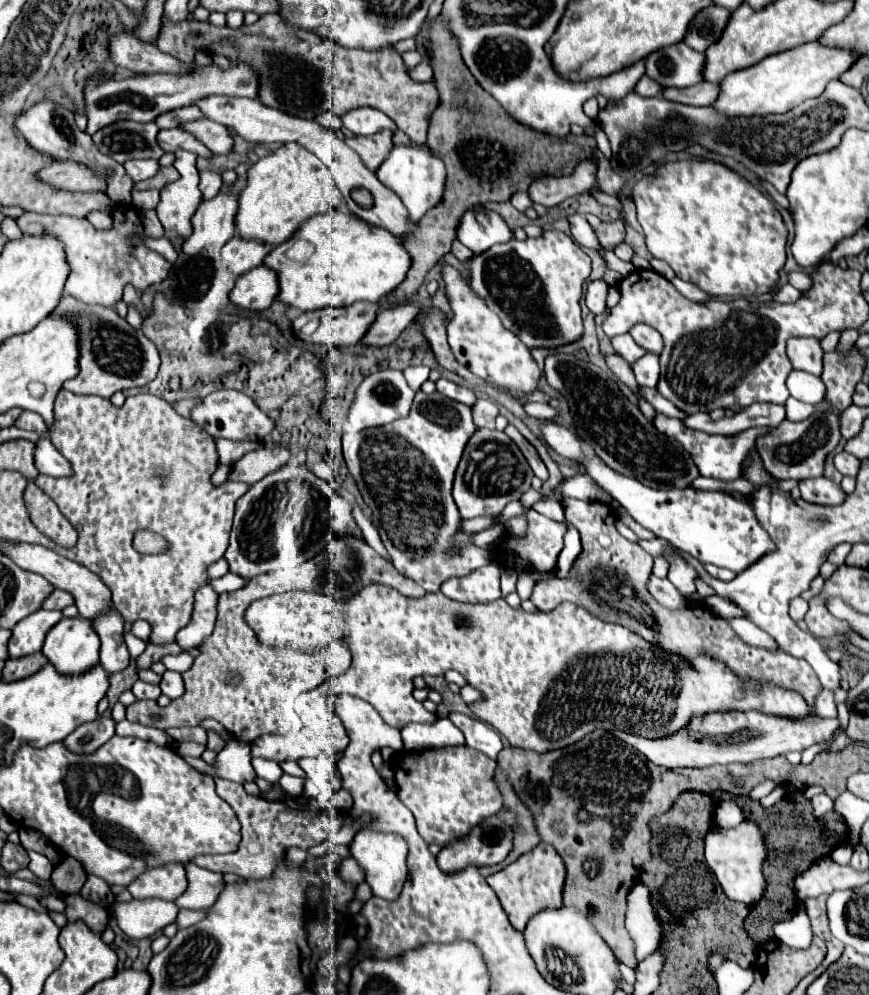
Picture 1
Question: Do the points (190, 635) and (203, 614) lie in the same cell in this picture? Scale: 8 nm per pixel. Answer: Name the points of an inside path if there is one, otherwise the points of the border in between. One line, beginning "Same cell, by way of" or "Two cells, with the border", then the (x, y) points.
Same cell, by way of (199, 620)

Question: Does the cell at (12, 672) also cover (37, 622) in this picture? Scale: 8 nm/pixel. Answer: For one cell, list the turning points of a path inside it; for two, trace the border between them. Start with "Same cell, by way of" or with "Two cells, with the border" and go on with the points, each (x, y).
Two cells, with the border (9, 658), (19, 659), (20, 657), (26, 657), (26, 655), (33, 655), (34, 653), (41, 652)

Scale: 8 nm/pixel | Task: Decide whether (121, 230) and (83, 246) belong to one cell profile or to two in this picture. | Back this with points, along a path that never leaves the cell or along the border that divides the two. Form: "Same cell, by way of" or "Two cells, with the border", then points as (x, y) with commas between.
Same cell, by way of (102, 235)

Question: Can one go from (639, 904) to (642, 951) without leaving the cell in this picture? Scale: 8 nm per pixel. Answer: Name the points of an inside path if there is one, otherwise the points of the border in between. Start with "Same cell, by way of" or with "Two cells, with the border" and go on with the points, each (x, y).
Same cell, by way of (641, 928)

